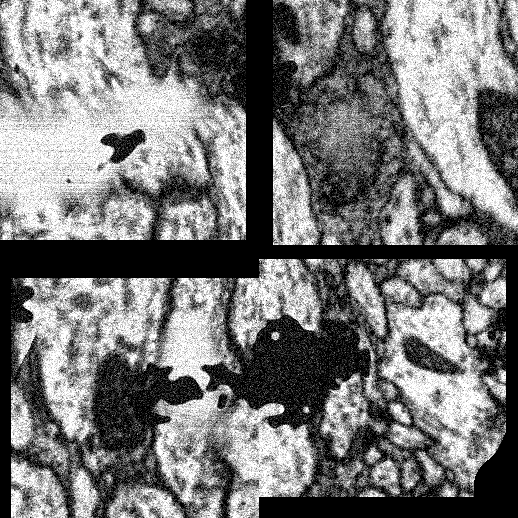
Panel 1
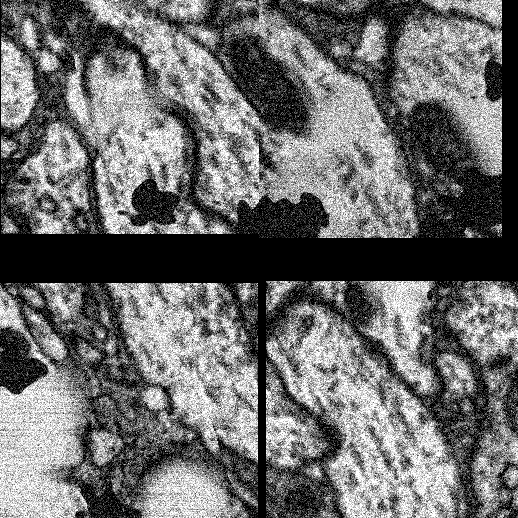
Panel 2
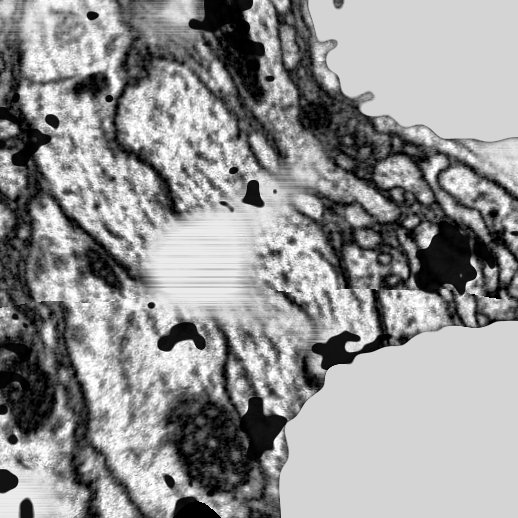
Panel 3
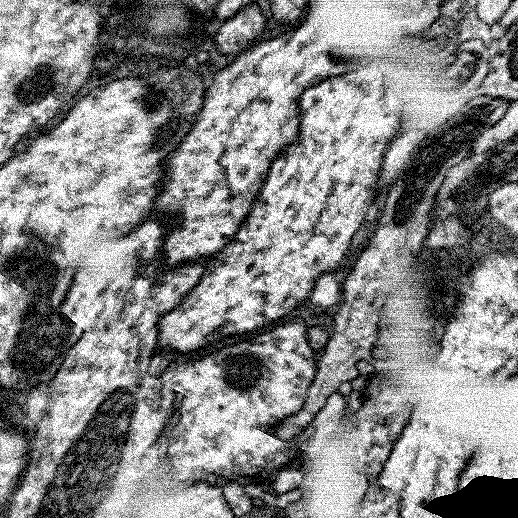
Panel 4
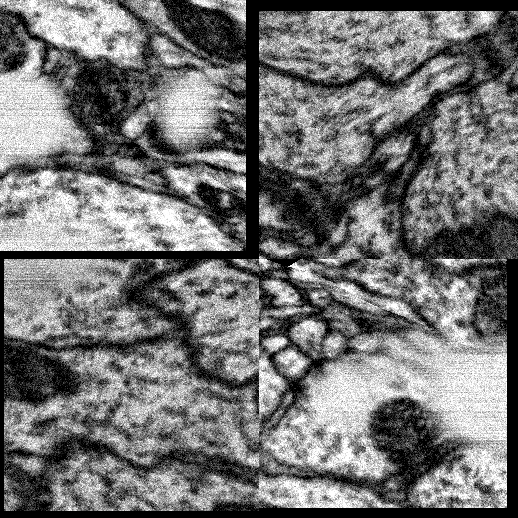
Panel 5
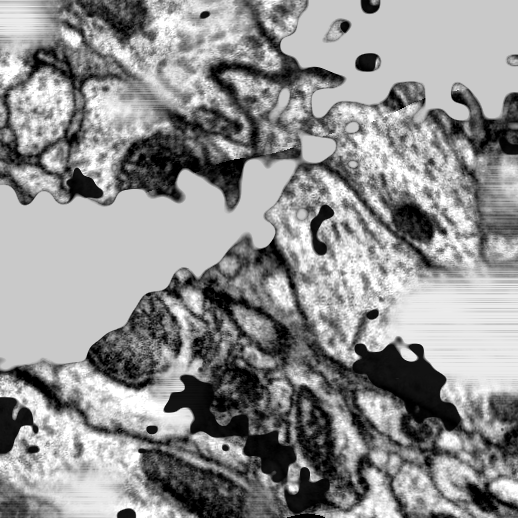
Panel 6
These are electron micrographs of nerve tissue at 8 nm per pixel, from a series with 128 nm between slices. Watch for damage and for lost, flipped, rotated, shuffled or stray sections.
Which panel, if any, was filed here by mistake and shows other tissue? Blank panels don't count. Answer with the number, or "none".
none

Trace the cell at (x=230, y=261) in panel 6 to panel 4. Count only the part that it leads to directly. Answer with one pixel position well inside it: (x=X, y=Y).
(x=318, y=335)

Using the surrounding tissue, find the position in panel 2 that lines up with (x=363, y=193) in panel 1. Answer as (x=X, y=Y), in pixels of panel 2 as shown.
(x=141, y=453)

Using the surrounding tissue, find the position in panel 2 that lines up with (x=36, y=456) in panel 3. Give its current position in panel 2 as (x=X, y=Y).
(x=413, y=76)

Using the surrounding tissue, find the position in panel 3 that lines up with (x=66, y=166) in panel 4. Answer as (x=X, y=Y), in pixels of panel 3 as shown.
(x=144, y=386)

